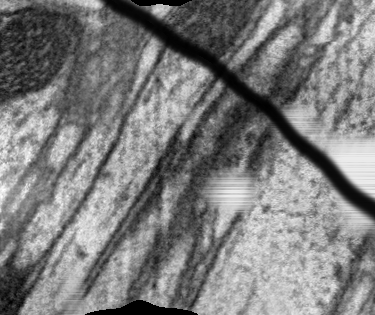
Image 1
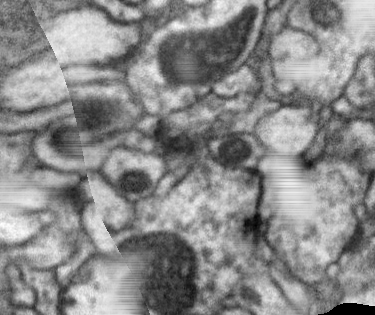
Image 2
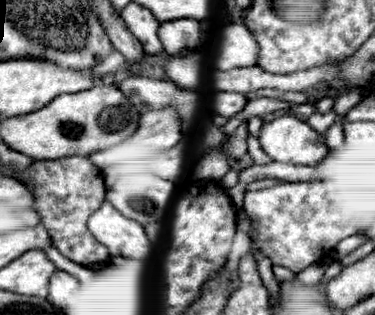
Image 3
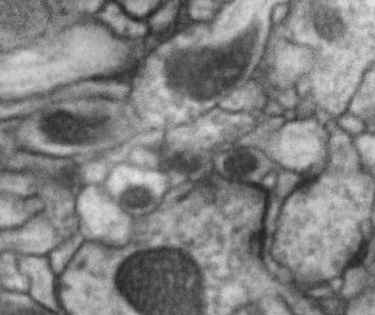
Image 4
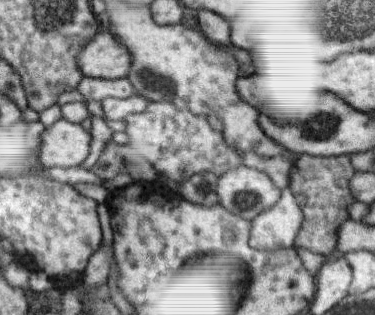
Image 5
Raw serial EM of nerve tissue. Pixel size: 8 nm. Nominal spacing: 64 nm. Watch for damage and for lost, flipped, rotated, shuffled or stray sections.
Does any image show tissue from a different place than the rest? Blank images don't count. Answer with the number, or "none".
1

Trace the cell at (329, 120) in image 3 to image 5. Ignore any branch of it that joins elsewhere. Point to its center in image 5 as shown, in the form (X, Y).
(51, 223)

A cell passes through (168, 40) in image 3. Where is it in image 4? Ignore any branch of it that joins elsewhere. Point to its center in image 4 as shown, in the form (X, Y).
(166, 14)

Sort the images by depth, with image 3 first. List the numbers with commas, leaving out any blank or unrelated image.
3, 5, 4, 2

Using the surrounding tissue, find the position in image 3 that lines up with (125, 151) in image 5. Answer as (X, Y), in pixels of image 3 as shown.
(216, 144)

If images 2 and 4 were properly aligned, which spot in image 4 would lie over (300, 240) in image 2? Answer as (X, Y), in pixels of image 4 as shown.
(305, 255)

